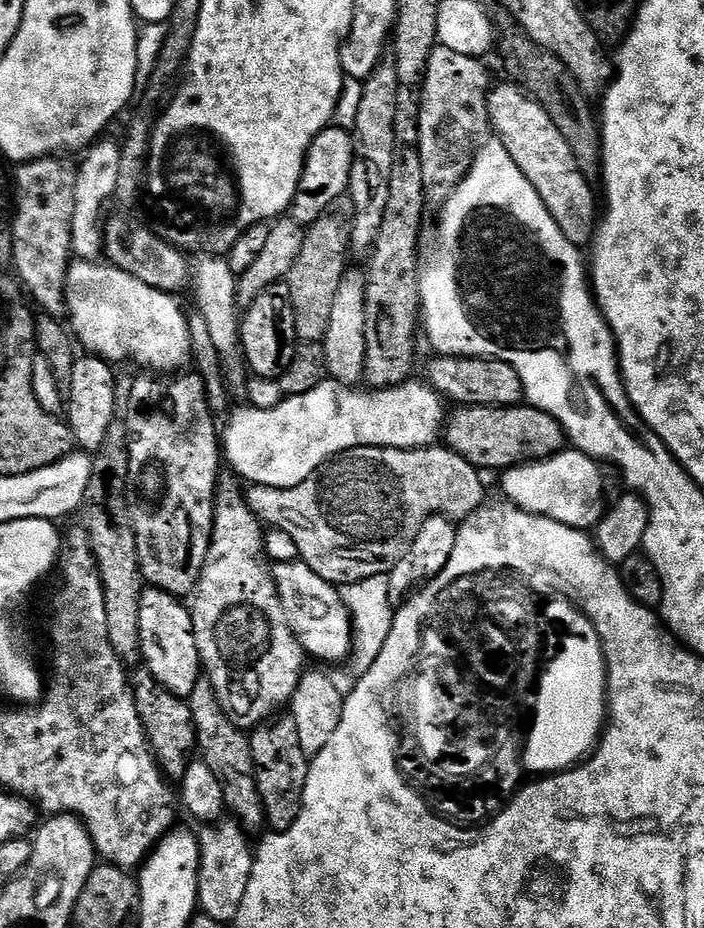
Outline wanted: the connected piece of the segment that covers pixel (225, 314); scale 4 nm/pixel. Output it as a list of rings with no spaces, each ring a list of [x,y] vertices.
[[[208,256],[194,268],[194,293],[200,300],[201,315],[210,330],[210,342],[214,342],[214,350],[220,355],[227,379],[233,385],[245,383],[245,355],[241,347],[242,305],[238,295],[238,276],[232,271],[227,259],[219,260],[216,256]]]

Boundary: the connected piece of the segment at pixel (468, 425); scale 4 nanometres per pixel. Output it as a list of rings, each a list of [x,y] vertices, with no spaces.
[[[527,403],[516,404],[513,408],[491,408],[485,404],[470,404],[457,407],[455,410],[457,412],[453,416],[451,413],[446,422],[447,447],[469,460],[475,468],[481,470],[519,468],[521,464],[533,460],[547,460],[549,456],[556,456],[559,452],[565,451],[566,433],[562,425],[549,412],[538,410]]]

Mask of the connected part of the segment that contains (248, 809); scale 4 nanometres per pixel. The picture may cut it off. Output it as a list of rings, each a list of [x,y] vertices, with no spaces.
[[[201,682],[196,685],[190,703],[192,717],[196,723],[196,742],[201,757],[221,777],[227,809],[234,810],[233,815],[240,821],[245,831],[254,836],[256,832],[265,828],[267,815],[261,802],[259,784],[255,779],[251,739],[228,714],[220,700],[214,694],[210,694],[207,683]]]

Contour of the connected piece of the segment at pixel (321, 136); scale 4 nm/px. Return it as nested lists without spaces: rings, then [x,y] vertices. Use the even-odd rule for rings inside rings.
[[[329,126],[322,129],[314,138],[308,156],[304,159],[304,173],[300,179],[300,188],[290,209],[291,219],[310,226],[325,212],[329,211],[341,199],[352,180],[352,163],[357,163],[356,145],[351,131]]]

